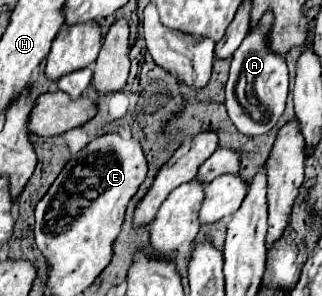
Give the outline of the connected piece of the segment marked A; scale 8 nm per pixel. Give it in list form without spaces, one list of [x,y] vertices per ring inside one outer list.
[[[248,33],[248,37],[242,41],[242,45],[236,49],[232,57],[232,67],[230,67],[230,77],[226,83],[226,109],[236,125],[236,129],[242,135],[254,137],[268,133],[278,119],[284,113],[286,107],[286,97],[288,97],[288,67],[286,61],[272,53],[266,47],[266,33]]]

